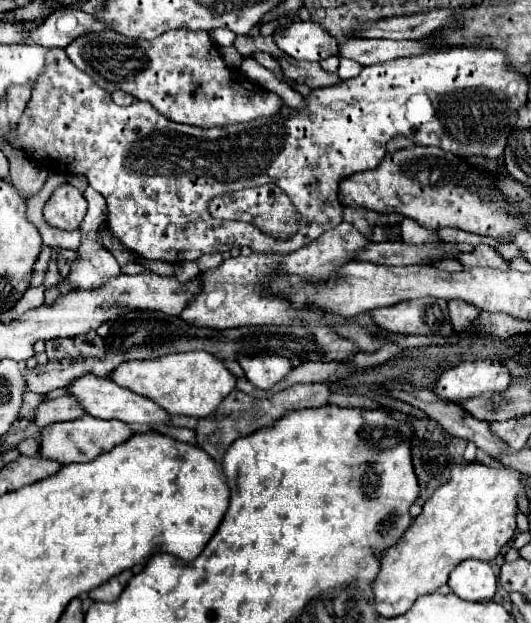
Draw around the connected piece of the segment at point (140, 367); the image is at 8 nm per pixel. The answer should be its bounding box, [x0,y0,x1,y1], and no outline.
[109,351,235,419]

